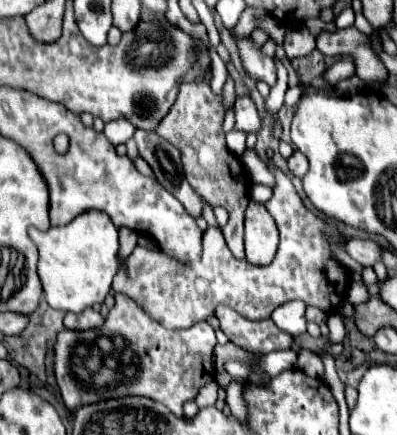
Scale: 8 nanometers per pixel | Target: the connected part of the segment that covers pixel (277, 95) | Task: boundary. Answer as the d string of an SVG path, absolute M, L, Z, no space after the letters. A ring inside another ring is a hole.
M274 58L277 69L277 83L271 88L266 98L267 111L271 116L276 116L284 103L284 96L288 89L288 73L278 58ZM276 104L276 105L274 105Z

